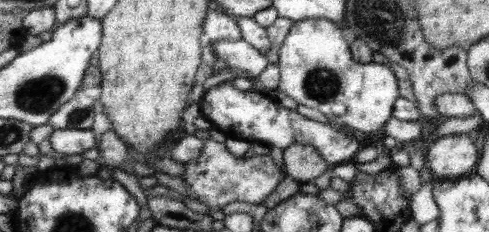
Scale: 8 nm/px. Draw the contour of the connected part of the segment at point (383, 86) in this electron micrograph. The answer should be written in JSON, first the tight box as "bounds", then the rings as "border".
{"bounds":[258,18,399,138],"border":[[[317,18],[293,22],[279,49],[280,82],[275,89],[258,85],[258,90],[266,95],[276,96],[282,92],[293,98],[298,104],[304,104],[308,108],[320,110],[330,120],[336,120],[350,133],[356,136],[371,138],[380,130],[386,121],[392,117],[394,103],[399,97],[399,84],[396,73],[388,64],[376,61],[362,64],[352,60],[350,45],[344,39],[342,28],[334,21]]]}

